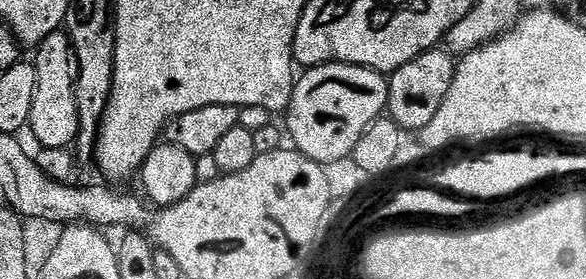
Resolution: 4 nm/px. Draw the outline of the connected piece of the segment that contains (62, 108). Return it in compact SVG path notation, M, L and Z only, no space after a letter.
M66 31L49 35L34 50L33 64L37 71L37 87L33 95L33 111L29 125L37 135L42 148L63 148L74 146L75 136L79 133L77 115L77 95L75 80L78 67L75 65L75 48L71 36Z

